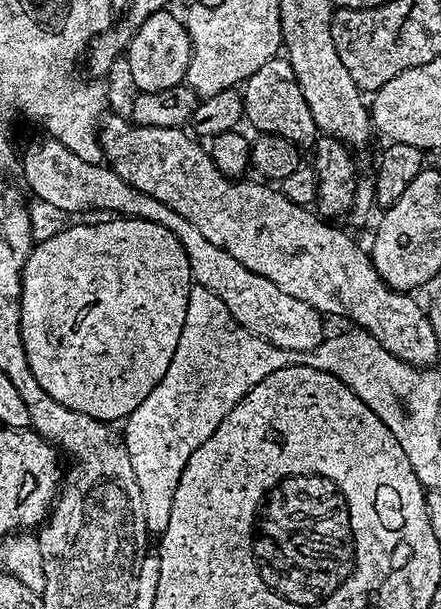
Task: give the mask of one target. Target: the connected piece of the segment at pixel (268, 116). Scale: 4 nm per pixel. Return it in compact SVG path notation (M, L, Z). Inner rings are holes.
M277 58L266 62L262 70L254 70L250 78L242 85L244 112L243 119L253 124L260 134L281 136L301 150L311 149L315 145L318 129L306 98L294 78L294 70L287 59Z

